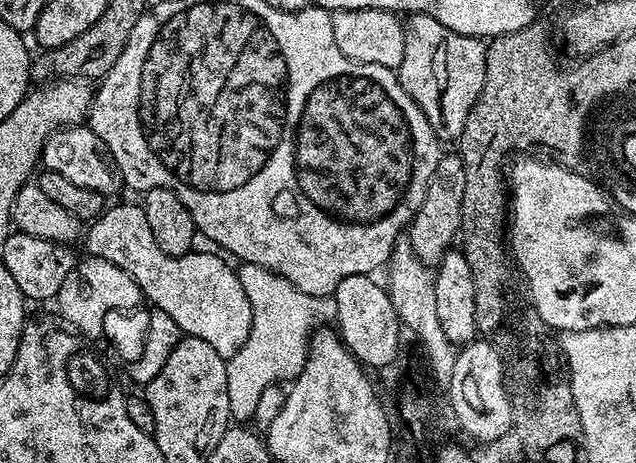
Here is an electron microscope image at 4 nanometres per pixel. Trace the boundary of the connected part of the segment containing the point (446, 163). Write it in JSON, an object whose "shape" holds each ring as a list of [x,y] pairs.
{"shape":[[[454,153],[442,155],[432,173],[423,204],[407,227],[407,239],[415,256],[429,268],[439,264],[442,256],[450,250],[460,233],[465,188],[466,172],[460,155]]]}

